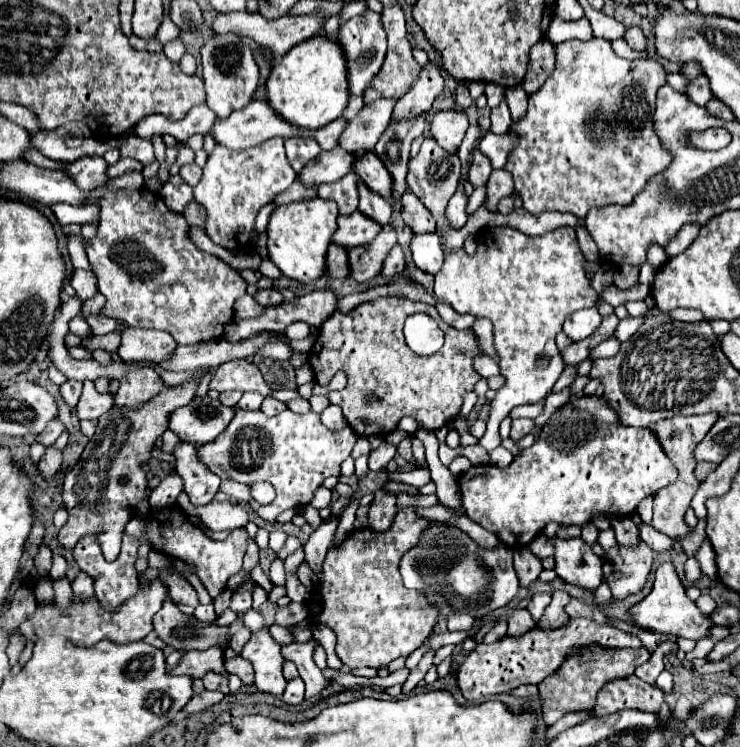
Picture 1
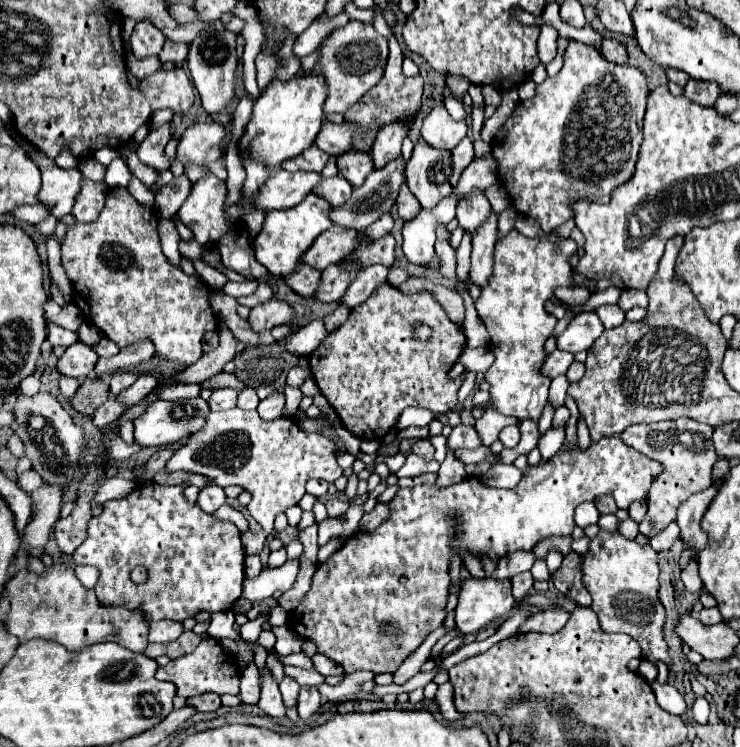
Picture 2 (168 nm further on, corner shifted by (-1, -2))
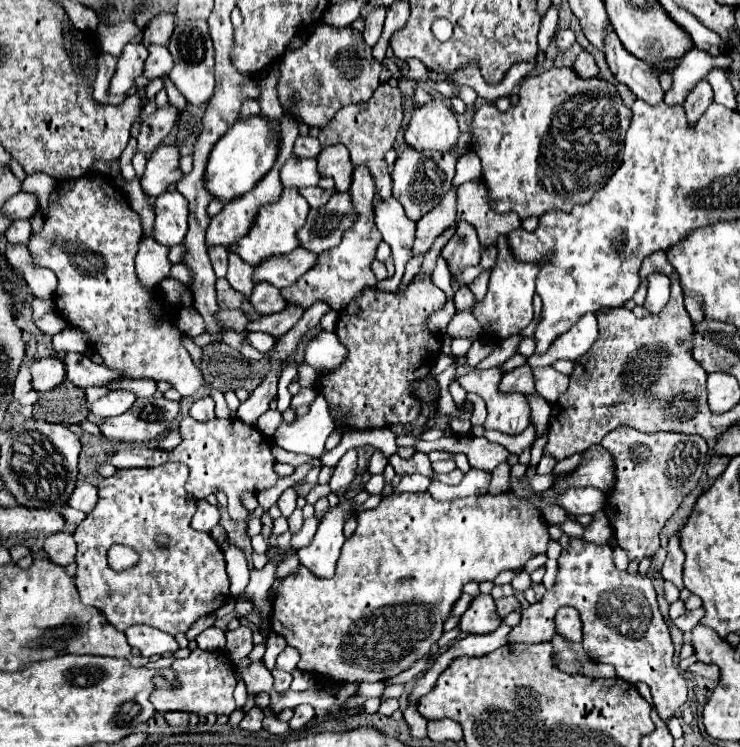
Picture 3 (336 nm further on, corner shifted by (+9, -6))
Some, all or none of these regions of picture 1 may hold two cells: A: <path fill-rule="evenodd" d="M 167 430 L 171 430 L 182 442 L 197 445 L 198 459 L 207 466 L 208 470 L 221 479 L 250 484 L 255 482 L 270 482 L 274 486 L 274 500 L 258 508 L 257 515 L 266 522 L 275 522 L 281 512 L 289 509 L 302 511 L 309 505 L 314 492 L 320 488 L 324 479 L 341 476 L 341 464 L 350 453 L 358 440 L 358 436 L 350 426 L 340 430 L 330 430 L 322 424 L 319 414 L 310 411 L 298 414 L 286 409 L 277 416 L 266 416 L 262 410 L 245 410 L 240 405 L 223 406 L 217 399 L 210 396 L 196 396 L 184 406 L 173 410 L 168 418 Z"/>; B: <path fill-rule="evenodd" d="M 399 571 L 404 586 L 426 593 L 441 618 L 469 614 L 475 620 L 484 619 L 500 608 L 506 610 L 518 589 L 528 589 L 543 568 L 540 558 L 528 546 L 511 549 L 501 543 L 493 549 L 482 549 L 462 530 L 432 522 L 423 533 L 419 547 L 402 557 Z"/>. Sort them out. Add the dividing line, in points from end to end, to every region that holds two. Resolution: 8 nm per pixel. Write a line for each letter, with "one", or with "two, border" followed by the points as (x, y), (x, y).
A: two, border (233, 407), (233, 417), (225, 428), (211, 441), (201, 443), (198, 446)
B: two, border (513, 549), (512, 565), (520, 587)

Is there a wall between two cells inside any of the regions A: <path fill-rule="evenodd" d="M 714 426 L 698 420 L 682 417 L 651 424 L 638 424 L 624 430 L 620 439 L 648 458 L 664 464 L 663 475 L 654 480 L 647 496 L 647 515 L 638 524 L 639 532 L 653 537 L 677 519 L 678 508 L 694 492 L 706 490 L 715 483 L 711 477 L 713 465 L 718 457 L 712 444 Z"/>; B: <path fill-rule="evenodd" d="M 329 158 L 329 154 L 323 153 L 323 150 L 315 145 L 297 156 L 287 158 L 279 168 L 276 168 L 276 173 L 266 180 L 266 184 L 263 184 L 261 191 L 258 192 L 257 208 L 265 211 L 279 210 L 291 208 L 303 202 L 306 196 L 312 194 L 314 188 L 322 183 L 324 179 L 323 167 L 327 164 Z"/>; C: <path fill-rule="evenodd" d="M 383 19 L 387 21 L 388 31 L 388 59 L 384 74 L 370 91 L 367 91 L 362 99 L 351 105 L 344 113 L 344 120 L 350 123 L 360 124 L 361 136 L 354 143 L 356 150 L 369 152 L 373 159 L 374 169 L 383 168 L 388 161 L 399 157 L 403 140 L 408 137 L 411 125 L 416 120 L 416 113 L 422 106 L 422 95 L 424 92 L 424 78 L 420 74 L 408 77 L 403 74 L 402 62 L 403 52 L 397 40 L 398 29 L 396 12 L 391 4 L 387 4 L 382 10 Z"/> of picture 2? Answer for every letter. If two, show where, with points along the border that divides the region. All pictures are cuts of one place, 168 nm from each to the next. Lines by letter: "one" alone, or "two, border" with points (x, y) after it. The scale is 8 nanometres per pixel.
A: one
B: two, border (279, 168), (288, 171), (321, 171)
C: two, border (414, 114), (404, 113), (385, 124), (375, 134), (369, 151)

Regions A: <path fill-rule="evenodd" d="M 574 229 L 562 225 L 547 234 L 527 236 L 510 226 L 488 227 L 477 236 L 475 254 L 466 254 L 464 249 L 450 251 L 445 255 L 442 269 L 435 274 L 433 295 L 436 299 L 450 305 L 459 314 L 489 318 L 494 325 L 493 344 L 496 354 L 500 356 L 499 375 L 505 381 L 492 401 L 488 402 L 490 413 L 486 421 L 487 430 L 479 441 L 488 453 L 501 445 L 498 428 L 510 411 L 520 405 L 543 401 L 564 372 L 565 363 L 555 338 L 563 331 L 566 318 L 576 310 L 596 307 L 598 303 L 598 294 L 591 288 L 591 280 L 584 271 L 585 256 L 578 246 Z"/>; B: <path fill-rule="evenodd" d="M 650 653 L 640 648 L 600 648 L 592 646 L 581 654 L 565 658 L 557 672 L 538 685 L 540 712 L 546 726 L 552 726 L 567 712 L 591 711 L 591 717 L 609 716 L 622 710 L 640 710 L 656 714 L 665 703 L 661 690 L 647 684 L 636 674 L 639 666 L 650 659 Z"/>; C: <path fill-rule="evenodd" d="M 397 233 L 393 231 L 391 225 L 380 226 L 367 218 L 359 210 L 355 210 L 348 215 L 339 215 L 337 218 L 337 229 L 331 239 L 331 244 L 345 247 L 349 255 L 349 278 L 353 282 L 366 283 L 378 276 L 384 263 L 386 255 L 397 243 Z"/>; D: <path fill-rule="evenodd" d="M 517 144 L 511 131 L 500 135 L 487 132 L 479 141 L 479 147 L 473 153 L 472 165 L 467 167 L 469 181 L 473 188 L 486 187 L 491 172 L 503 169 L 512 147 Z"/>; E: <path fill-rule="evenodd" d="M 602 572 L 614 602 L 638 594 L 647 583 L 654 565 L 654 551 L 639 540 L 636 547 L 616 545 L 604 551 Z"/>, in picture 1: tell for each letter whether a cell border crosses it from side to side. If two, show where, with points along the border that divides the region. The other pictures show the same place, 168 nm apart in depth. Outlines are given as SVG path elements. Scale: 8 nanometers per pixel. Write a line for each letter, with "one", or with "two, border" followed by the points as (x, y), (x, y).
A: one
B: two, border (635, 674), (608, 681), (595, 695), (591, 710)
C: two, border (383, 227), (371, 241), (347, 249)
D: two, border (477, 148), (489, 159), (493, 169)
E: one

